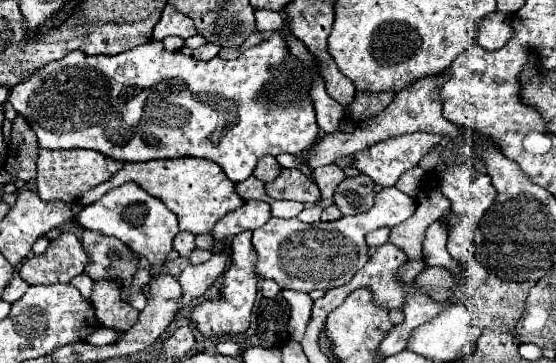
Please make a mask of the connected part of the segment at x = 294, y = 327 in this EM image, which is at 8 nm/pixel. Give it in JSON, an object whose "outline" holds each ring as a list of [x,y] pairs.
{"outline":[[[282,291],[282,297],[290,305],[290,321],[288,321],[290,339],[300,342],[304,337],[304,329],[308,325],[314,301],[306,293],[298,291]]]}

